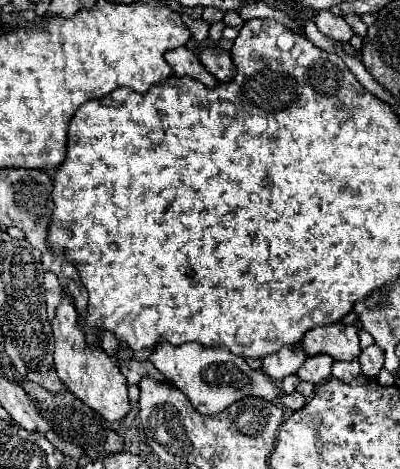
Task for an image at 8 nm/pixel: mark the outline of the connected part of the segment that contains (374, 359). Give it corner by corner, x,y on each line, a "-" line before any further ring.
369,346
361,352
359,356
359,362
361,362
361,368
363,368
363,374
365,376
371,376
371,378
377,378
379,370
383,368
383,350
379,346

